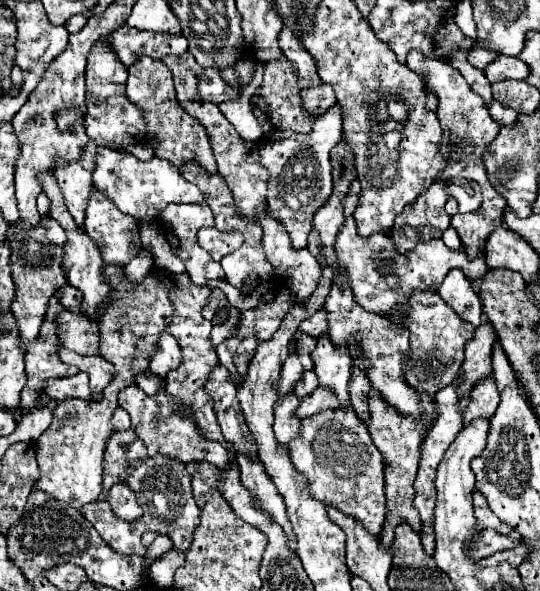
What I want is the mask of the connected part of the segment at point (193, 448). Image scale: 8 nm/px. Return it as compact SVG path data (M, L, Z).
M132 384L132 386L128 386L128 388L124 388L120 392L118 402L130 414L132 428L136 430L138 438L144 442L144 446L146 446L150 456L162 454L162 456L176 458L176 460L180 460L184 464L190 464L190 462L212 462L214 466L220 466L220 470L228 468L228 464L230 464L228 450L220 442L206 440L200 434L200 430L198 430L198 426L194 424L192 418L184 420L182 416L174 414L172 408L170 408L170 400L168 400L166 390L160 390L156 396L150 398L138 386Z

